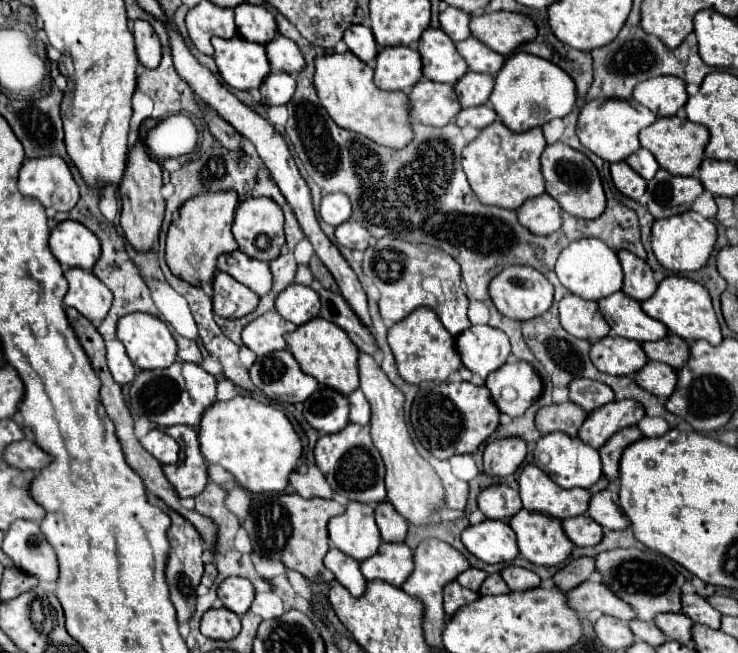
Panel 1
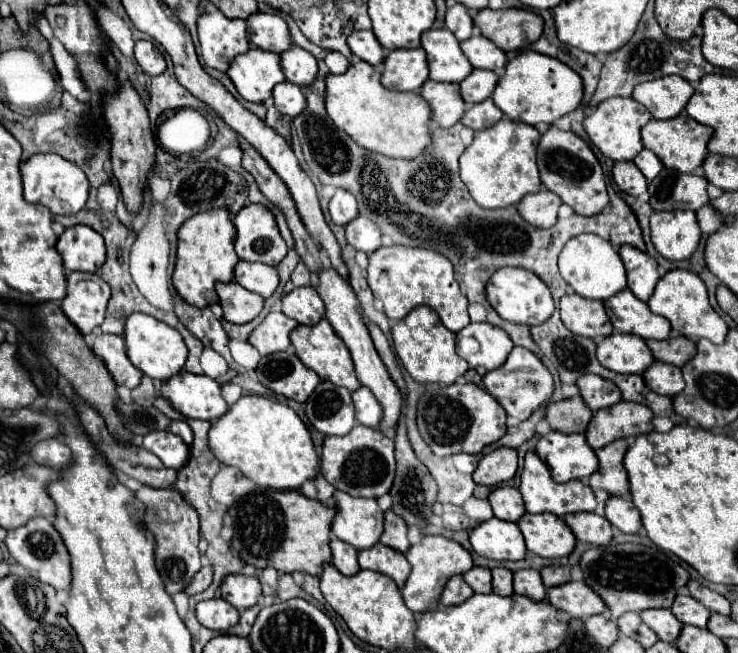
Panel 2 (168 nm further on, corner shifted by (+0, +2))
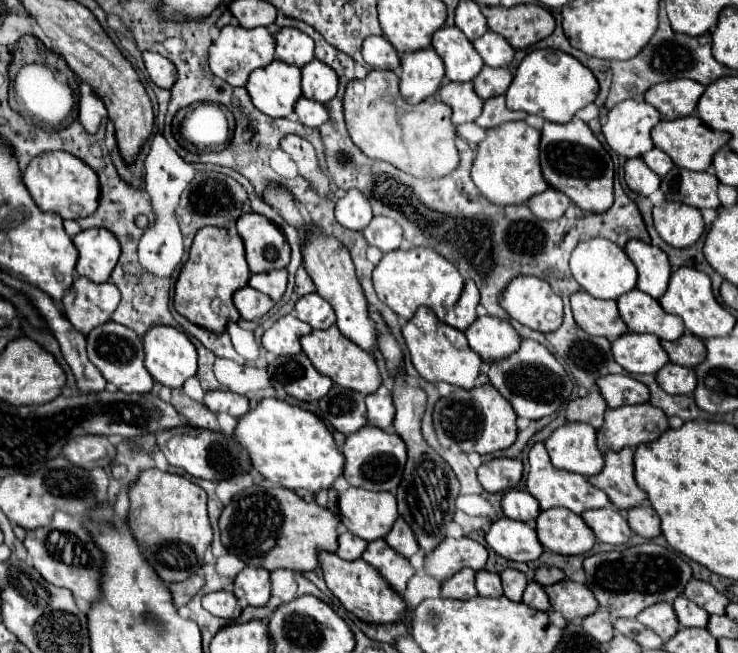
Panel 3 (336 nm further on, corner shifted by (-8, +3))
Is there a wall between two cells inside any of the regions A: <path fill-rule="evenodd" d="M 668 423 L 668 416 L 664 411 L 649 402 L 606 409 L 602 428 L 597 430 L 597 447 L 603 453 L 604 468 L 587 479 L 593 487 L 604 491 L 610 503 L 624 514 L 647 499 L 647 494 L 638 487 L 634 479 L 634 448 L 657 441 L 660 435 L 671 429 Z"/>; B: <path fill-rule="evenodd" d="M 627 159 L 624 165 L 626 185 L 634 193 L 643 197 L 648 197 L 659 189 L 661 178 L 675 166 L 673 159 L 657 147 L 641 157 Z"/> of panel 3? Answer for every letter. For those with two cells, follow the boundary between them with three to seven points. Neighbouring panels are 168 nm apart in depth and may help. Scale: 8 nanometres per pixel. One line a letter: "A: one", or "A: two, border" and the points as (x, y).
A: two, border (633, 449), (624, 446), (619, 450), (606, 450), (603, 453)
B: two, border (641, 157), (650, 168), (661, 177)

